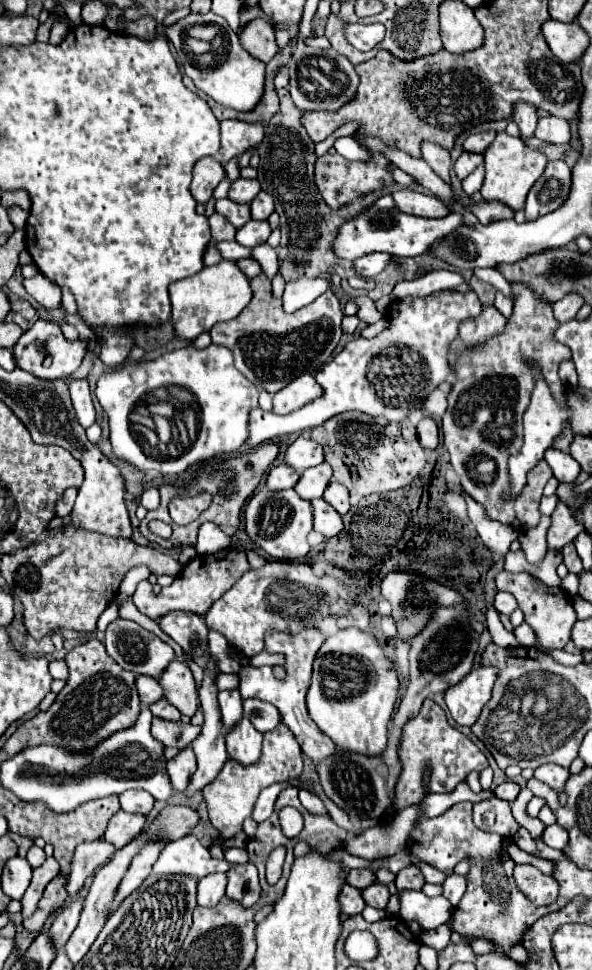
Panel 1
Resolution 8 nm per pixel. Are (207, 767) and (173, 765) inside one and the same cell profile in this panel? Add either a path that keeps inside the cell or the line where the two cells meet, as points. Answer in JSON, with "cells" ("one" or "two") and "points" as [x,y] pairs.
{"cells":"two","points":[[183,792],[190,784],[190,779],[197,769],[197,759],[191,746]]}

